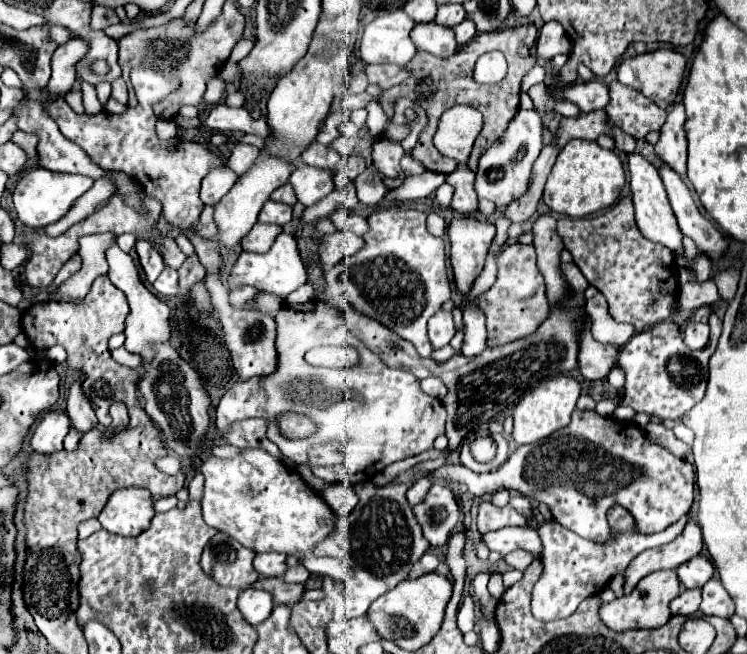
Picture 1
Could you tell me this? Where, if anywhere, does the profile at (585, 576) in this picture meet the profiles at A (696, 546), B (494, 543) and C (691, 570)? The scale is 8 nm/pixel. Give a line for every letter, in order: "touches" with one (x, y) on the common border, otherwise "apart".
A: touches (657, 546)
B: touches (541, 542)
C: apart

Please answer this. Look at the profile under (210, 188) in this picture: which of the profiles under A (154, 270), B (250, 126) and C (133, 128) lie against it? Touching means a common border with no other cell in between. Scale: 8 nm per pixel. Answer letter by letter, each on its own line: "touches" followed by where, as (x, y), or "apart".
A: apart
B: apart
C: touches (203, 179)

